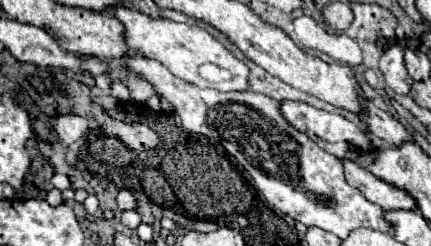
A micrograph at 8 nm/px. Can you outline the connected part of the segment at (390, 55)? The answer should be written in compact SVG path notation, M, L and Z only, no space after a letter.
M391 46L381 56L381 72L385 76L387 86L397 94L409 94L413 80L407 74L405 62L403 62L403 50L399 46Z

